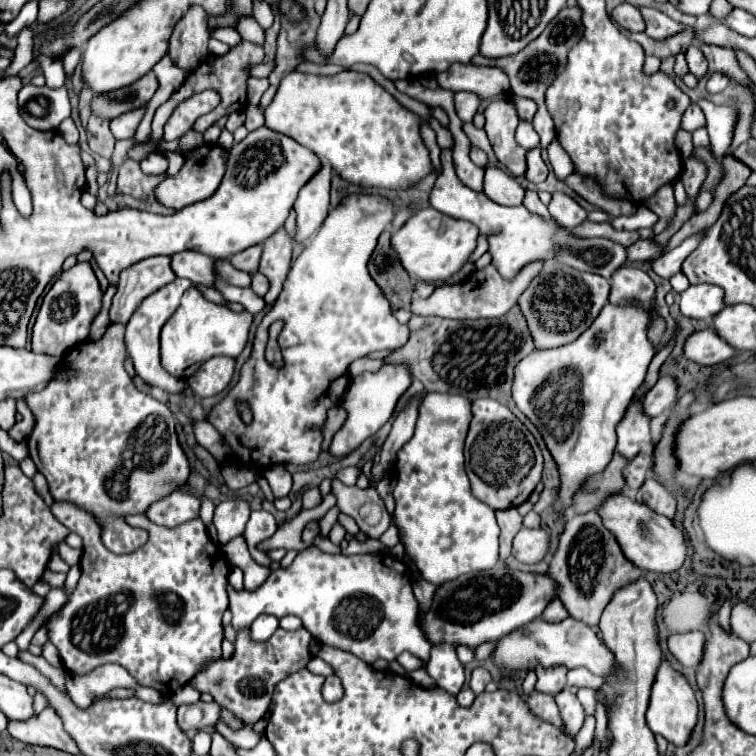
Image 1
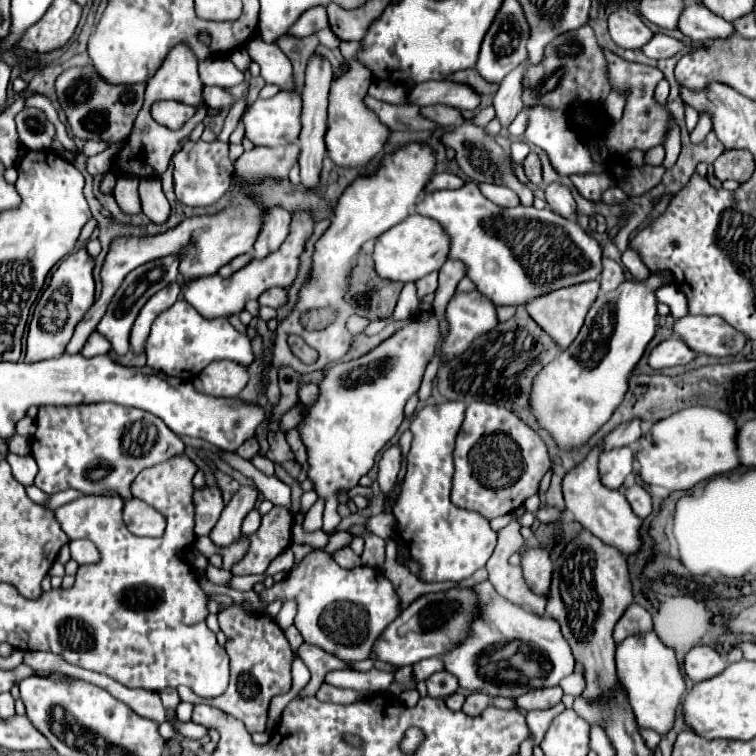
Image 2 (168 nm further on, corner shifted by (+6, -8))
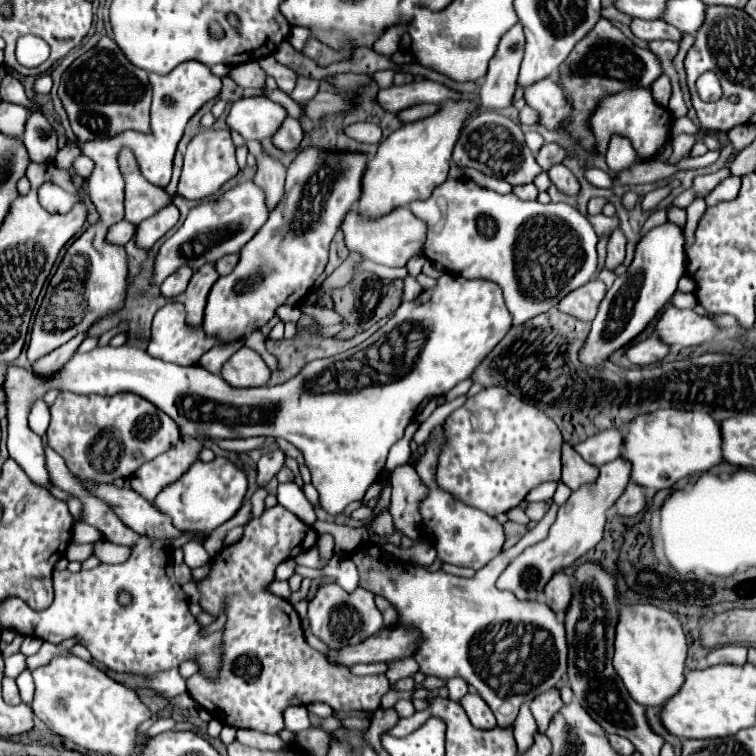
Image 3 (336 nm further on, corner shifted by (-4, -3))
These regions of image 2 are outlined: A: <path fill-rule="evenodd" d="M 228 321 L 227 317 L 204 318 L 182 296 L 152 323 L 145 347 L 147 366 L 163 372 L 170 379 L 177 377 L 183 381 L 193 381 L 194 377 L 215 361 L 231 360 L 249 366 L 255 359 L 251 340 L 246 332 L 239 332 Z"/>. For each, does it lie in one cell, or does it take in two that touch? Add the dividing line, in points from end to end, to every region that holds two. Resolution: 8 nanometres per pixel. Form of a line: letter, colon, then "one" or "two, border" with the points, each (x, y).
A: one

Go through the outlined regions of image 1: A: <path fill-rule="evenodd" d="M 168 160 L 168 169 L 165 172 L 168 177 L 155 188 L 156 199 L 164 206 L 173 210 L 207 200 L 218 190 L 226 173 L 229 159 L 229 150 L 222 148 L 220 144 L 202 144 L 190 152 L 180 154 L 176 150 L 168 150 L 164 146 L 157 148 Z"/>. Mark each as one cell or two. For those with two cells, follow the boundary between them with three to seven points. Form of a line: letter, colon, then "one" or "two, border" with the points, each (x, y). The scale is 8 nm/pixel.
A: two, border (183, 154), (184, 160), (178, 170), (168, 176)

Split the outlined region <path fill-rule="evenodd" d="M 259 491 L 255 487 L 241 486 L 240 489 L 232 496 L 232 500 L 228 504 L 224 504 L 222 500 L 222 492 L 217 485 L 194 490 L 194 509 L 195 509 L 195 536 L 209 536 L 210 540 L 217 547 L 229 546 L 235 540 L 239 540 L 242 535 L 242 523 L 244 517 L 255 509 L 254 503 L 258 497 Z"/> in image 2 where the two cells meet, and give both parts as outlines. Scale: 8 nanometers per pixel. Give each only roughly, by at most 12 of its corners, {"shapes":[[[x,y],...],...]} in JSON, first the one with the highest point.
{"shapes":[[[217,485],[194,490],[195,536],[209,536],[225,508]],[[241,486],[209,537],[217,547],[242,535],[259,491]]]}

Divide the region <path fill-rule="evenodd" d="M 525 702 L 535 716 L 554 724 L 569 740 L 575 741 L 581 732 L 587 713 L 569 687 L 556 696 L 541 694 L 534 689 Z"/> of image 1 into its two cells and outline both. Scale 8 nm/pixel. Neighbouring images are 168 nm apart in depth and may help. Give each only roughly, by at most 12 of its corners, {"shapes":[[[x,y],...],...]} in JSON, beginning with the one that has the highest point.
{"shapes":[[[565,687],[556,694],[562,735],[575,741],[587,713]],[[534,689],[525,702],[535,716],[562,729],[554,696]]]}

